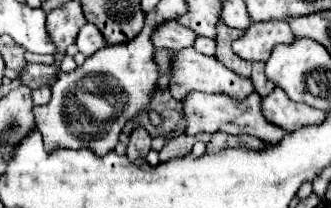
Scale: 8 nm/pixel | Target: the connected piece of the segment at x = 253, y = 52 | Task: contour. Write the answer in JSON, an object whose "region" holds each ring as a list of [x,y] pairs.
{"region":[[[284,20],[252,22],[240,40],[232,42],[232,50],[244,60],[266,62],[276,44],[290,44],[294,40],[292,30]]]}

